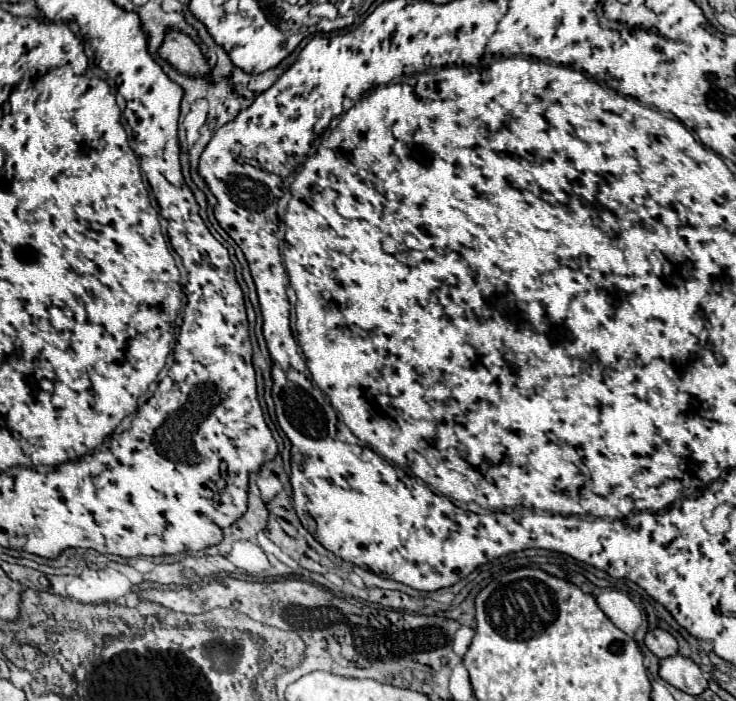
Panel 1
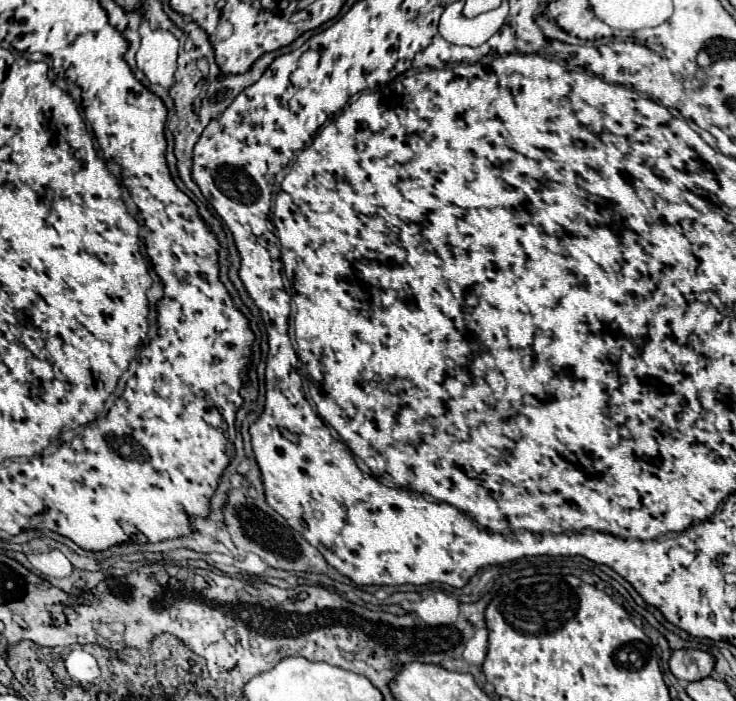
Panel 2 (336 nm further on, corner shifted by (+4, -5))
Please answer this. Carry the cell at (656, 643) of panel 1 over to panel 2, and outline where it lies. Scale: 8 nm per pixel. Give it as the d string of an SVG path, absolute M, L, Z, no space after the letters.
M675 650L669 660L671 672L681 682L697 682L713 676L715 656L705 650Z

